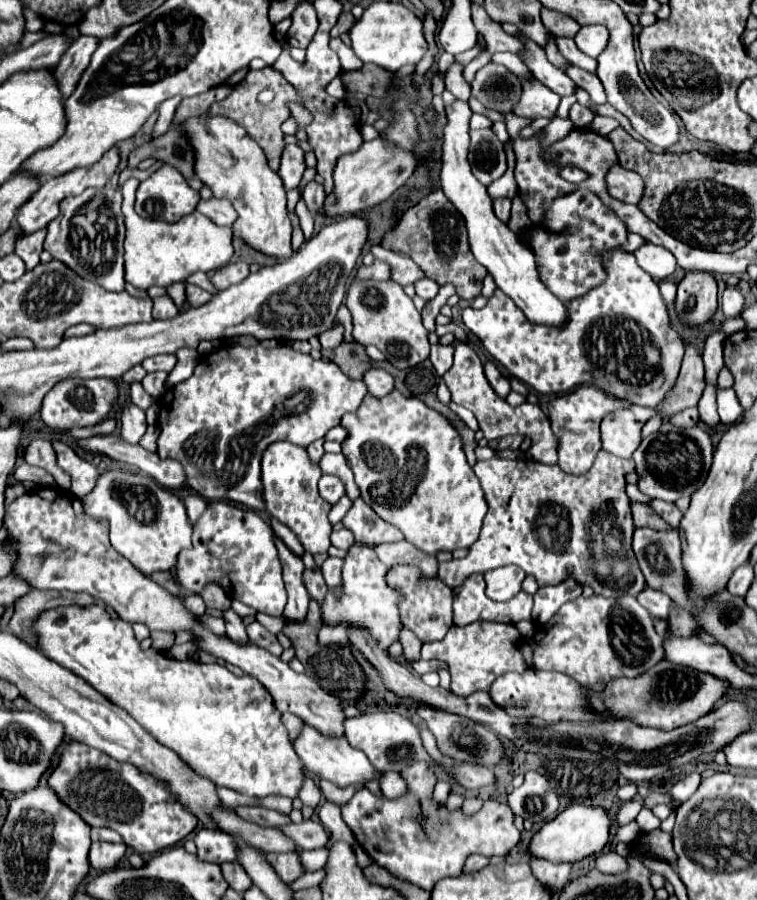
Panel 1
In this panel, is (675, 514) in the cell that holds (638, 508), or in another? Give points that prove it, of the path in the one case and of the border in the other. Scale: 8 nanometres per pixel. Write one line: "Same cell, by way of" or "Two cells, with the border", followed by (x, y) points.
Two cells, with the border (650, 504), (650, 506), (654, 509), (654, 512), (658, 512), (658, 514), (672, 528)

